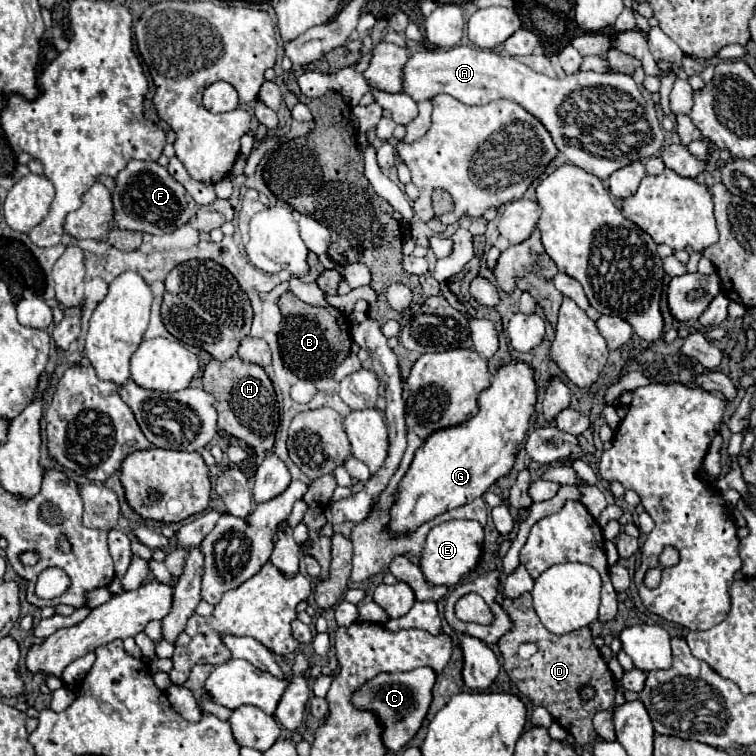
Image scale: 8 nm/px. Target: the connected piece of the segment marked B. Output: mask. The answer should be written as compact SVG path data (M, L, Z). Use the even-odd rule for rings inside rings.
M292 292L280 296L278 306L282 310L282 330L280 330L280 352L286 366L304 380L332 378L336 366L350 354L350 332L348 318L336 308L316 308L298 300Z

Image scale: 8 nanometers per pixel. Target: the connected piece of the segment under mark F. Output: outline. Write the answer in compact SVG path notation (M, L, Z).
M128 162L126 170L116 176L116 190L112 192L112 198L116 206L114 224L118 228L140 230L148 234L170 234L178 226L186 224L196 212L196 202L186 192L186 188L156 162Z

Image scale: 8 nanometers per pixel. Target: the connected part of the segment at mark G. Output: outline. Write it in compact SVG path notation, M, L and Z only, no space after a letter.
M512 362L498 368L490 388L478 398L478 414L464 424L434 432L416 450L414 462L400 482L398 502L390 510L390 530L394 534L414 532L434 516L482 496L498 478L506 476L526 438L534 404L534 368L526 362Z

